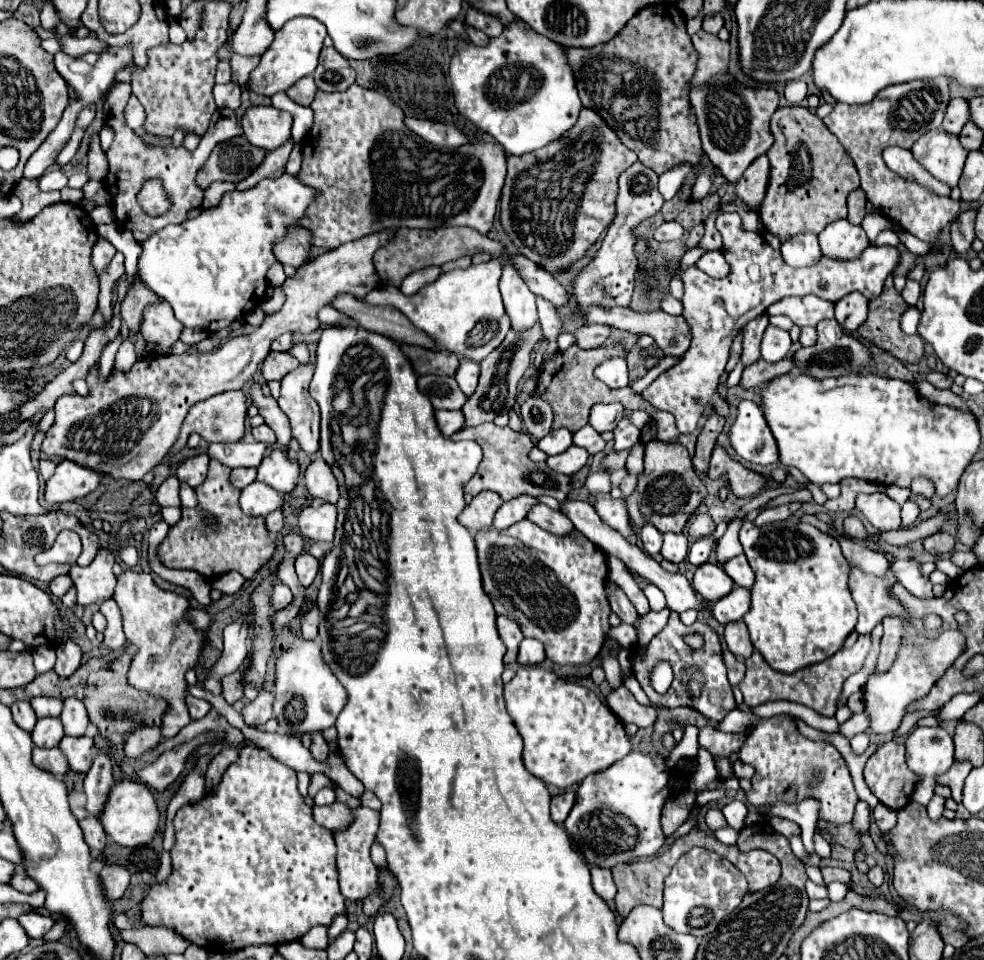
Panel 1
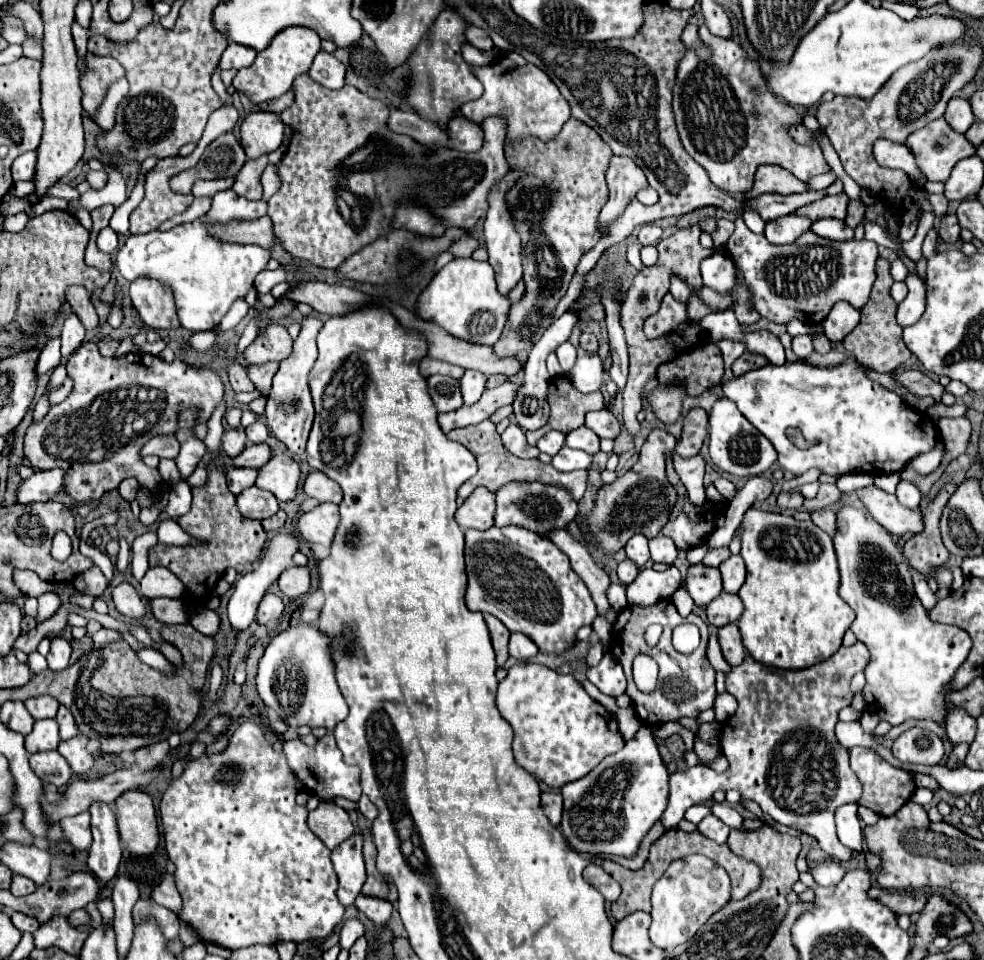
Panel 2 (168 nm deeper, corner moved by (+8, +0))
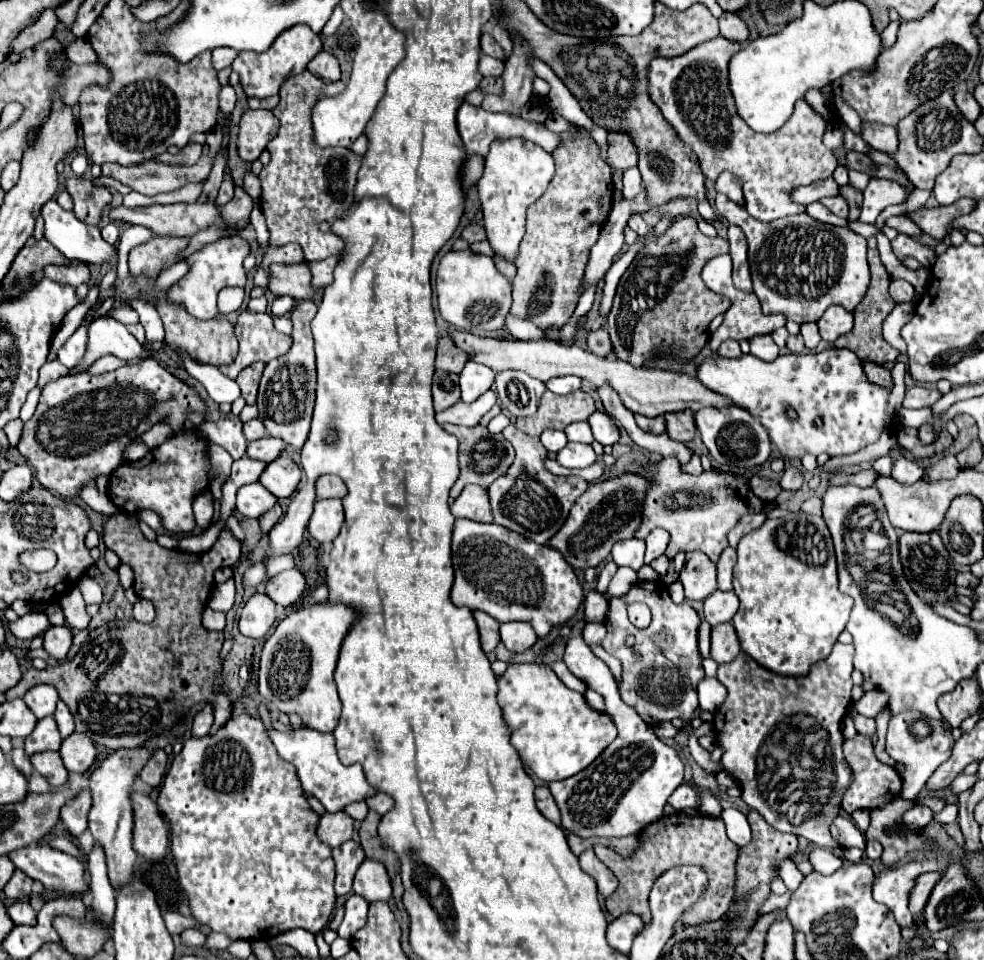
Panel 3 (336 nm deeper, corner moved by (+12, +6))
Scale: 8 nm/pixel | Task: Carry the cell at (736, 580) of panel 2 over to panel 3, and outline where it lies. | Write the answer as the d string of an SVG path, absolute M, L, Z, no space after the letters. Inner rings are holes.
M726 547L716 563L718 567L718 589L730 591L732 589L732 569L736 565L736 549Z

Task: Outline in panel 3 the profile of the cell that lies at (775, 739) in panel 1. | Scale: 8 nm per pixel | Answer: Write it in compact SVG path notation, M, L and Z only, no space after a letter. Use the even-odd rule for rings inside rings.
M836 643L830 657L812 665L806 677L780 677L752 661L746 653L740 653L732 663L718 667L718 681L728 689L726 701L714 713L714 733L724 747L722 769L726 769L744 793L744 803L756 809L774 829L806 837L810 843L824 849L840 849L832 839L828 827L840 811L840 801L852 773L842 753L842 721L850 709L852 689L852 657L854 645Z

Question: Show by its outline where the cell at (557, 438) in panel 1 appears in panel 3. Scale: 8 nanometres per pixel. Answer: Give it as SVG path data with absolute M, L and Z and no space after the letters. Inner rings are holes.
M556 429L544 431L544 433L540 435L540 441L542 441L542 445L544 445L548 451L552 451L552 453L562 451L562 449L566 447L566 443L568 443L564 431L556 431Z

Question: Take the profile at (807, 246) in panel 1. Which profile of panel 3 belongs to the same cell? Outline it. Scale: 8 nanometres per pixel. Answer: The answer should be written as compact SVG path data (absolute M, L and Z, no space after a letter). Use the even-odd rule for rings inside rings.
M716 37L712 41L700 43L684 55L672 59L652 59L648 65L648 95L662 111L664 119L676 129L682 141L694 149L700 159L700 167L704 177L716 181L722 171L730 171L742 179L744 199L748 205L748 213L760 221L774 221L786 215L804 213L806 207L792 201L792 191L802 185L810 185L822 179L828 179L838 167L832 151L824 147L822 135L826 133L826 121L804 101L796 101L796 109L792 117L774 133L756 133L740 117L736 117L736 107L732 105L732 95L728 93L728 61L740 51L742 45L736 41L728 41L724 37Z

